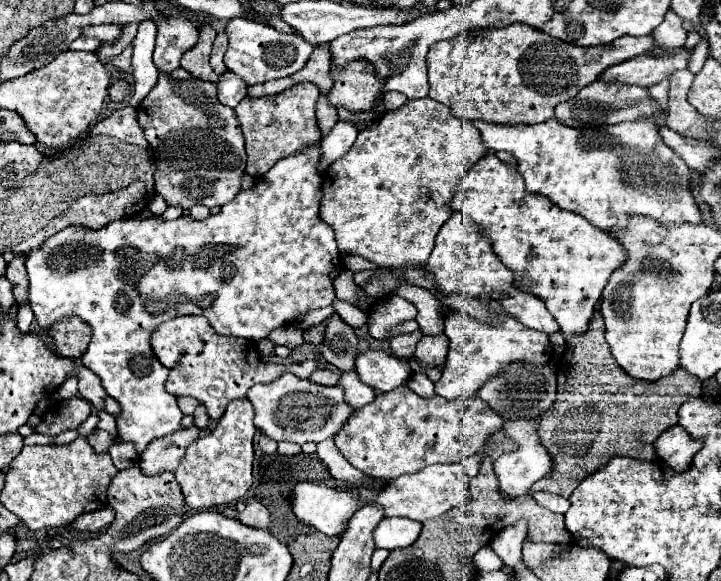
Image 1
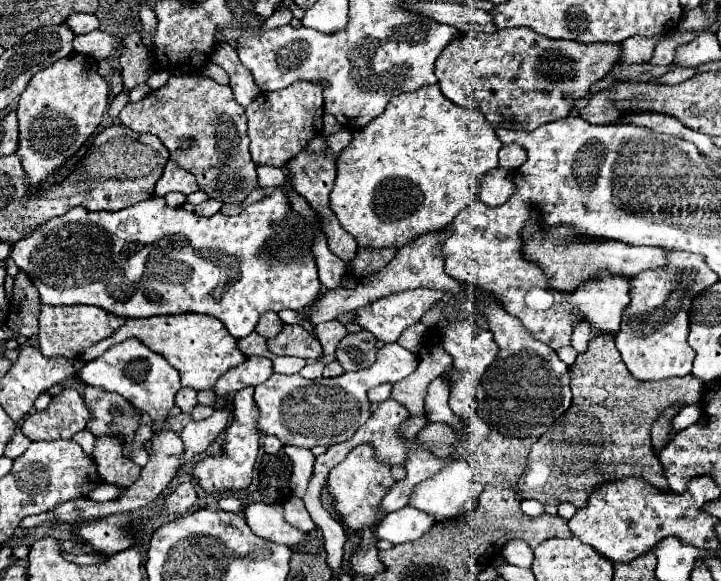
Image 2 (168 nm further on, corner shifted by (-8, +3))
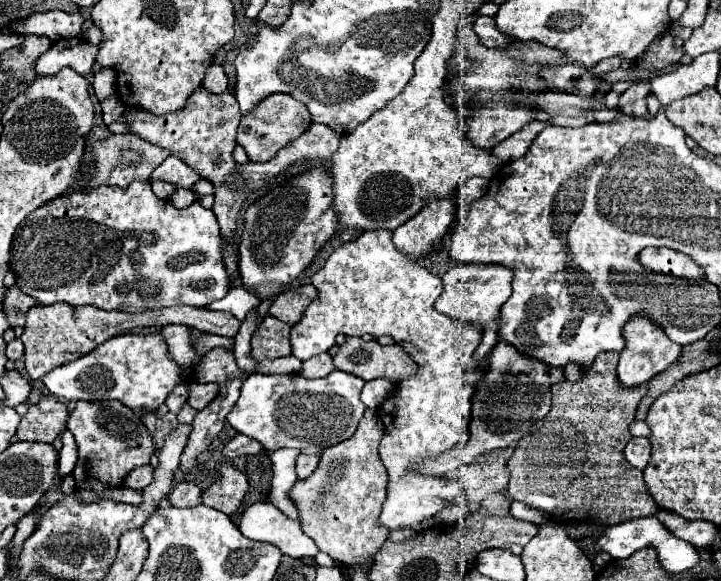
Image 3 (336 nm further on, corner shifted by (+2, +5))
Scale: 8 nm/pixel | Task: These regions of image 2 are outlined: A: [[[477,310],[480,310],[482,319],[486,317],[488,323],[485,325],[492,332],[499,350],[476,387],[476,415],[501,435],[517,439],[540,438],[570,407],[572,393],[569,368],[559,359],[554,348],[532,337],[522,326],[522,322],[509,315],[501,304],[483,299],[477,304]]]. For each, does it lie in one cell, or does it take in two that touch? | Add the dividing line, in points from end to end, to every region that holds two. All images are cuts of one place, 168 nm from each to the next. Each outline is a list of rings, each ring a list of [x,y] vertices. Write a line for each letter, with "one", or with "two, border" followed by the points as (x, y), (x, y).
A: one

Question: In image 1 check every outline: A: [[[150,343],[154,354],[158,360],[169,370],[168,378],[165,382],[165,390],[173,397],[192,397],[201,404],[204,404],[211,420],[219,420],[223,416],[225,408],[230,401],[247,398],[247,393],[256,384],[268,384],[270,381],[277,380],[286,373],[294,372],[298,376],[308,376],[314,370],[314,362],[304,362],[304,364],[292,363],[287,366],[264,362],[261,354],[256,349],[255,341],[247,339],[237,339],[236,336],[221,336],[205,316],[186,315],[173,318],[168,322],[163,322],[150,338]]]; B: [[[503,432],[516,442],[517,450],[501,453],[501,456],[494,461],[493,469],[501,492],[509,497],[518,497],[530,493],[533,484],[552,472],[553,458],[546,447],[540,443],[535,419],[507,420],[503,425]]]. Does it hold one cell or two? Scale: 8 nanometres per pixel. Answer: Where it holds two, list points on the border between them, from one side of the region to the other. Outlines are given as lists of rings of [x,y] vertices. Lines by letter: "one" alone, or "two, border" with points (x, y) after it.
A: one
B: one

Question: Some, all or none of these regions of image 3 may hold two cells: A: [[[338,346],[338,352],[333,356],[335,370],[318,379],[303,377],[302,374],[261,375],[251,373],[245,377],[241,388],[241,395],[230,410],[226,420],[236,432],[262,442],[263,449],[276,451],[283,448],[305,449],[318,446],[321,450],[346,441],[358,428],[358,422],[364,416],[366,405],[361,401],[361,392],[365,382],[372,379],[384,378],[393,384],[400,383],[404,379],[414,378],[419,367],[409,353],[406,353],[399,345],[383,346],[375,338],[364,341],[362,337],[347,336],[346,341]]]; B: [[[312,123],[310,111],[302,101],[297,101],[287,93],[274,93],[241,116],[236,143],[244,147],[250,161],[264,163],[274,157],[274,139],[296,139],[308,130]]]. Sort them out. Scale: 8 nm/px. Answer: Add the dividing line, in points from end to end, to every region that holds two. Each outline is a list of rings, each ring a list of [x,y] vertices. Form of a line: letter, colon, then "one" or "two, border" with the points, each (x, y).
A: two, border (335, 370), (338, 369), (355, 374), (364, 382)
B: one

